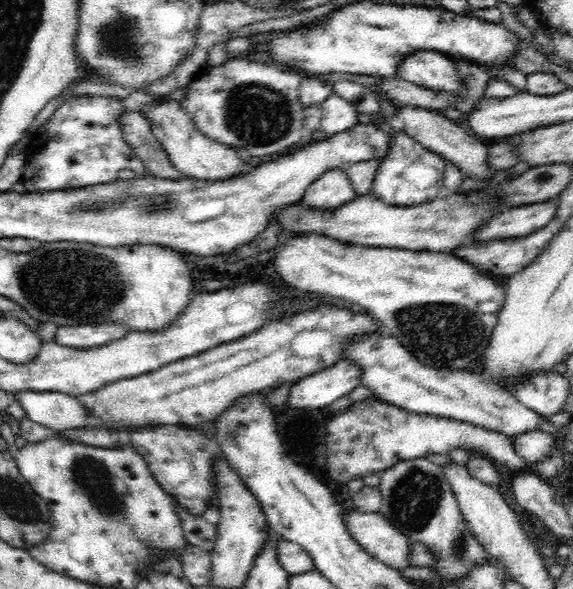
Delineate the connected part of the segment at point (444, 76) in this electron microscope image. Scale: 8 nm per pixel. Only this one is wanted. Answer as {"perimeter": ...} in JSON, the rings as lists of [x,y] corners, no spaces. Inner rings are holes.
{"perimeter":[[[424,50],[405,55],[393,78],[411,84],[446,93],[464,93],[462,80],[448,57]]]}

